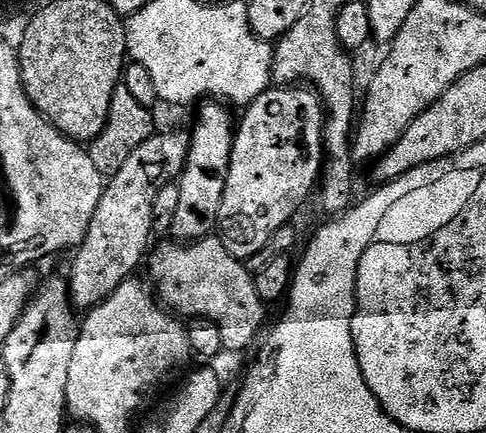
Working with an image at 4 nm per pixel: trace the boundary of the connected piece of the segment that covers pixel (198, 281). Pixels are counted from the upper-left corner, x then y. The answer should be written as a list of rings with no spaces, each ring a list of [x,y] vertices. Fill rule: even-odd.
[[[208,237],[186,245],[178,241],[164,243],[167,244],[159,248],[156,246],[149,255],[152,279],[150,282],[153,284],[163,306],[170,309],[174,314],[186,317],[191,321],[207,319],[210,323],[215,323],[217,329],[221,329],[224,352],[243,351],[255,338],[258,340],[260,338],[259,330],[263,327],[263,310],[265,310],[263,298],[257,293],[253,276],[247,272],[246,266],[240,260],[234,259],[227,252],[222,239]]]

